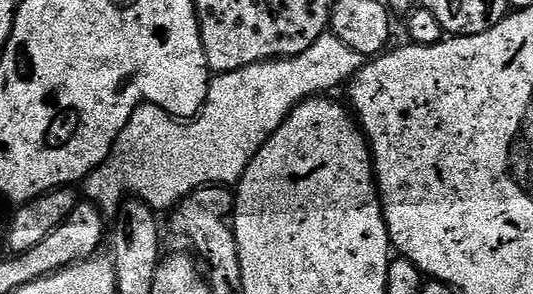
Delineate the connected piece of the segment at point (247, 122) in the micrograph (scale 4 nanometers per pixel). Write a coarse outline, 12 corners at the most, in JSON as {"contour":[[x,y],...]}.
{"contour":[[302,55],[213,76],[187,123],[139,105],[83,182],[105,215],[235,186],[294,107],[365,57]]}

